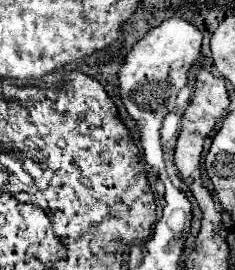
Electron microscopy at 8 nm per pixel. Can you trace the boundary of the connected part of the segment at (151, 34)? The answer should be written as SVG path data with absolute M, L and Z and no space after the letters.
M166 19L152 31L148 31L126 55L118 79L120 97L130 117L140 131L140 143L144 149L162 149L160 127L164 117L176 109L178 91L188 83L188 71L198 61L202 47L202 33L184 19Z

